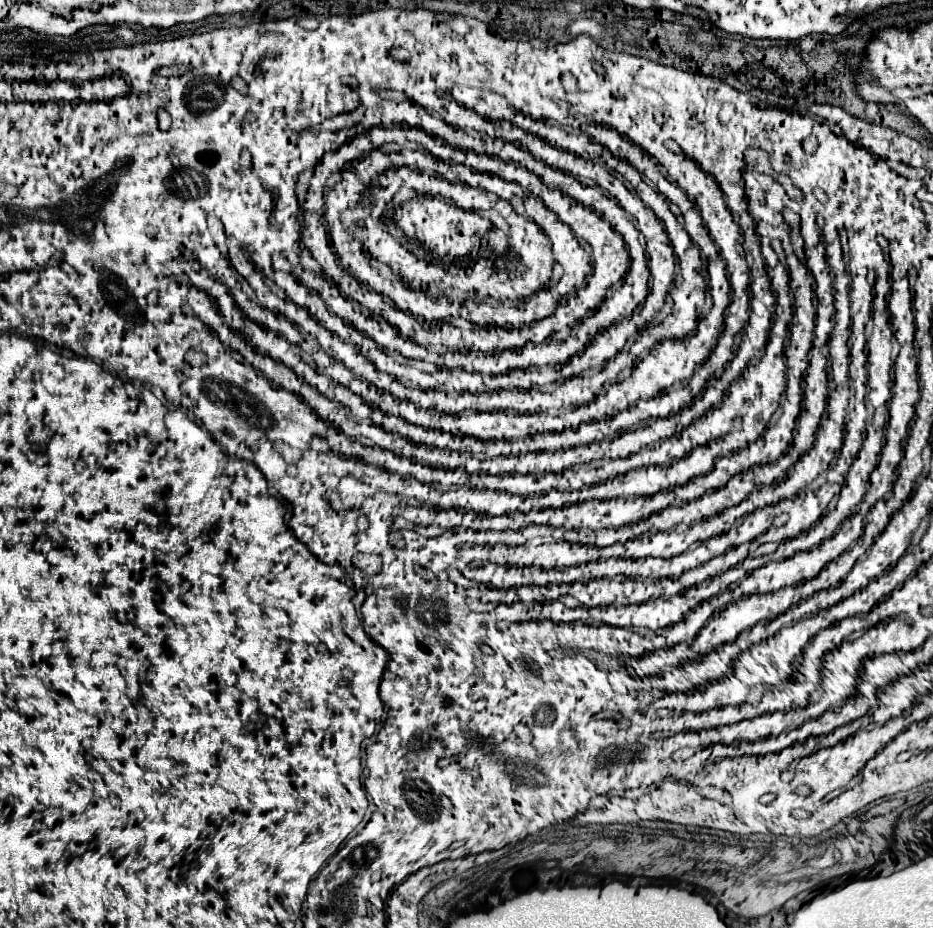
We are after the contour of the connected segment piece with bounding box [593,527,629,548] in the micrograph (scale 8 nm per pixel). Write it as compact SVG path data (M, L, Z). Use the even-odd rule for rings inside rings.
M622 527L616 529L606 529L603 531L596 531L596 538L594 539L594 544L598 546L599 548L604 548L610 545L613 545L615 543L626 543L629 539L626 539L626 541L620 541L622 539ZM614 537L618 537L618 541L612 541Z

